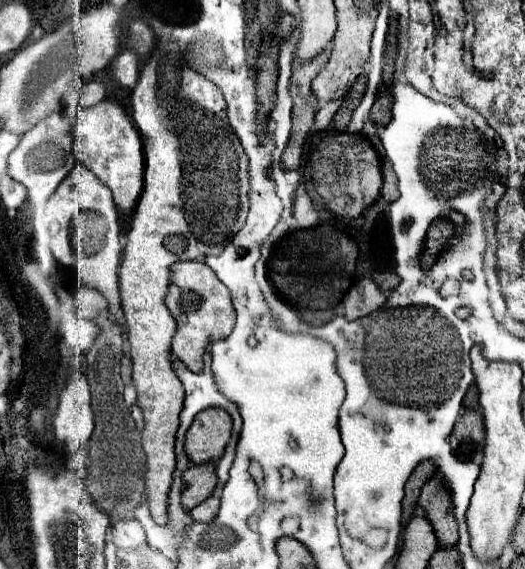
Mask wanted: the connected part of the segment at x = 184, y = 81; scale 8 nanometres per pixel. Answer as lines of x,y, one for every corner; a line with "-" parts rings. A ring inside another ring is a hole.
169,42
169,44
157,44
157,48
153,50
151,58
145,62
145,66
141,68
141,76
139,76
139,82
133,90
133,96
131,96
131,106
133,106
133,120
135,120
135,126
141,134
141,140
143,140
143,152
145,152
145,184
143,184
143,192
135,204
135,210
133,210
133,224
131,224
131,232
127,234
127,246
125,246
125,256
123,256
123,262
121,262
121,268
119,268
119,290
121,290
121,308
125,312
125,318
127,318
127,340
129,340
129,354
131,354
131,360
133,360
133,382
135,382
135,388
137,388
137,404
139,408
143,410
143,418
145,418
145,430
143,430
143,450
147,454
147,476
145,476
145,494
147,494
147,502
149,502
149,508
151,508
151,514
153,518
157,520
157,524
167,524
167,492
169,492
169,486
171,486
171,474
175,470
175,454
173,454
173,444
175,444
175,432
177,432
177,422
179,422
179,412
181,412
181,398
183,398
183,390
181,390
181,382
177,382
177,376
173,374
171,370
171,358
169,358
169,350
171,350
171,338
173,338
173,332
175,332
175,320
173,316
169,314
163,298
165,298
165,292
167,292
167,286
169,286
169,266
177,260
193,260
197,256
217,256
221,254
221,250
225,248
225,244
231,240
233,234
237,234
245,222
245,216
247,216
247,208
249,208
249,202
247,202
247,190
249,190
249,184
247,184
247,158
245,158
245,152
241,148
241,142
235,138
229,122
225,120
225,100
223,100
223,94
221,90
217,90
217,86
213,82
209,82
207,78
203,78
201,74
197,74
195,70
191,70
185,62
183,62
183,56
177,48
177,44
-
237,170
239,170
239,208
237,208

